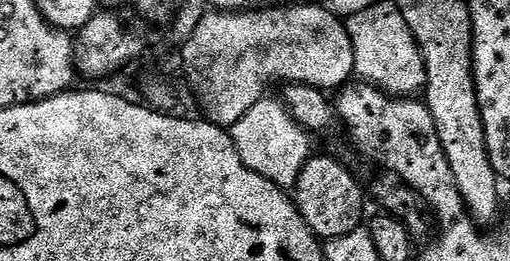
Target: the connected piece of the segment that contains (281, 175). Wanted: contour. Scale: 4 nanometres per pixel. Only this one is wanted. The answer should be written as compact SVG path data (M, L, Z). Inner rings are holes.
M263 97L239 121L235 121L231 128L233 144L247 169L259 173L259 177L267 177L277 187L282 189L296 188L299 177L303 173L305 163L311 157L309 151L310 132L300 127L291 117L280 98Z

